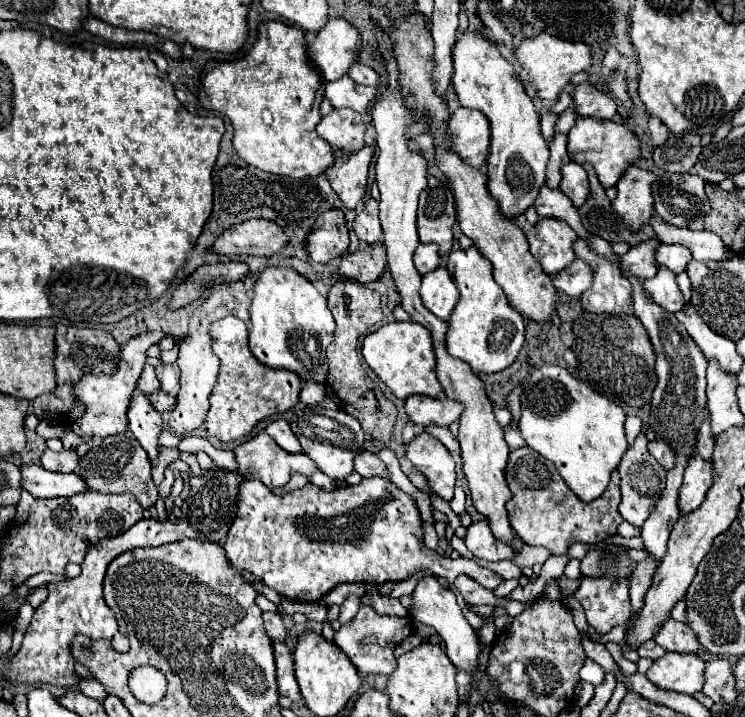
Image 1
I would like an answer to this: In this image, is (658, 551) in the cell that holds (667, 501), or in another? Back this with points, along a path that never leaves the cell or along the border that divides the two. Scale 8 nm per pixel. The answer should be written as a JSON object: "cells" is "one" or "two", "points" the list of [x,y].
{"cells":"one","points":[[654,541]]}

